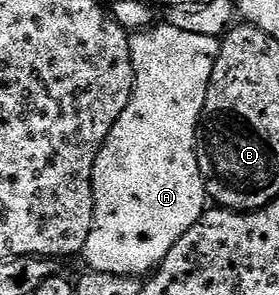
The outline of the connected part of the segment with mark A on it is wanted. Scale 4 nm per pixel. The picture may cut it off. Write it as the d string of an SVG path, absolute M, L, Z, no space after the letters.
M166 21L160 22L160 27L152 25L146 31L138 31L131 35L131 60L135 70L135 92L131 94L129 105L125 105L125 113L121 113L121 117L117 117L105 145L99 150L97 161L93 165L93 177L91 178L93 201L95 202L93 229L89 233L89 241L85 241L81 252L82 258L87 258L86 266L90 270L128 277L143 277L154 272L169 253L169 249L173 249L173 245L177 245L177 241L181 241L181 237L185 237L185 233L189 233L189 229L193 229L196 221L201 218L204 211L208 210L209 200L197 161L195 138L199 136L199 125L203 117L203 106L207 100L209 81L213 73L213 65L219 56L219 44L220 40L216 37L205 37L201 33L185 33L185 29L177 29Z

